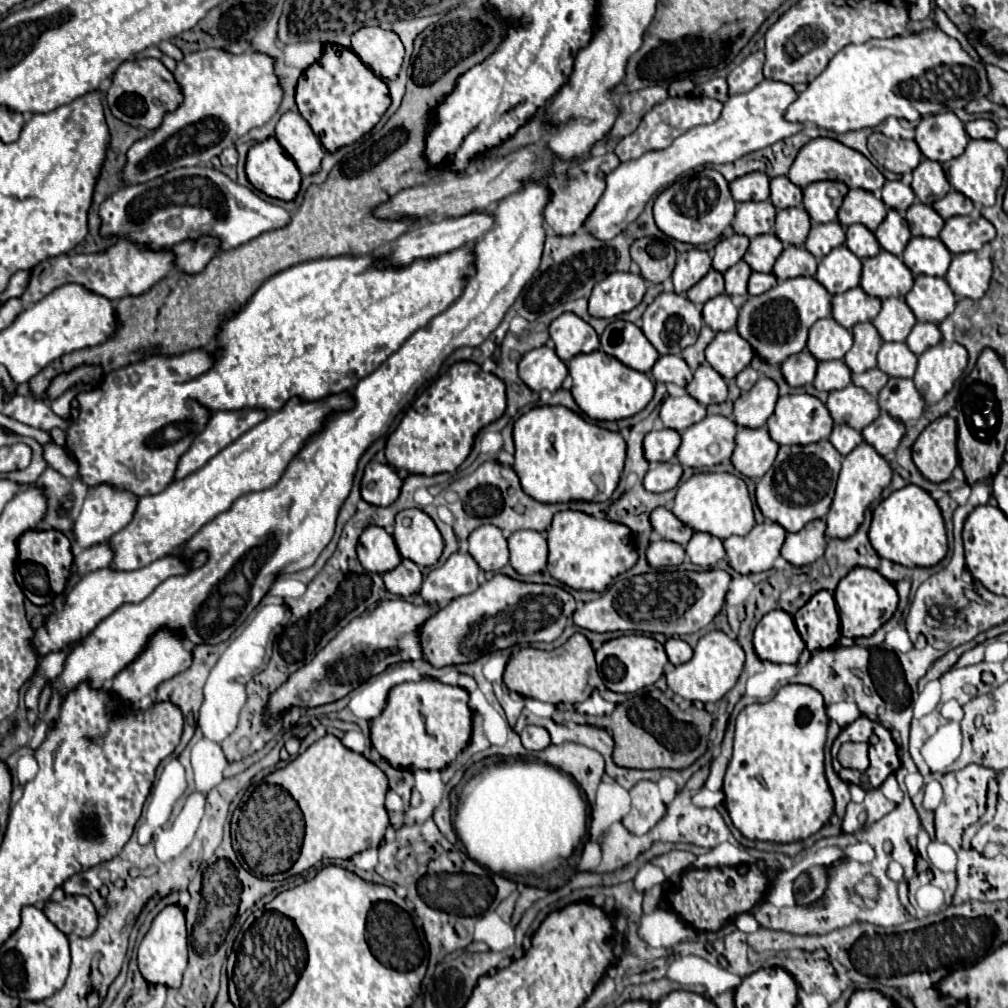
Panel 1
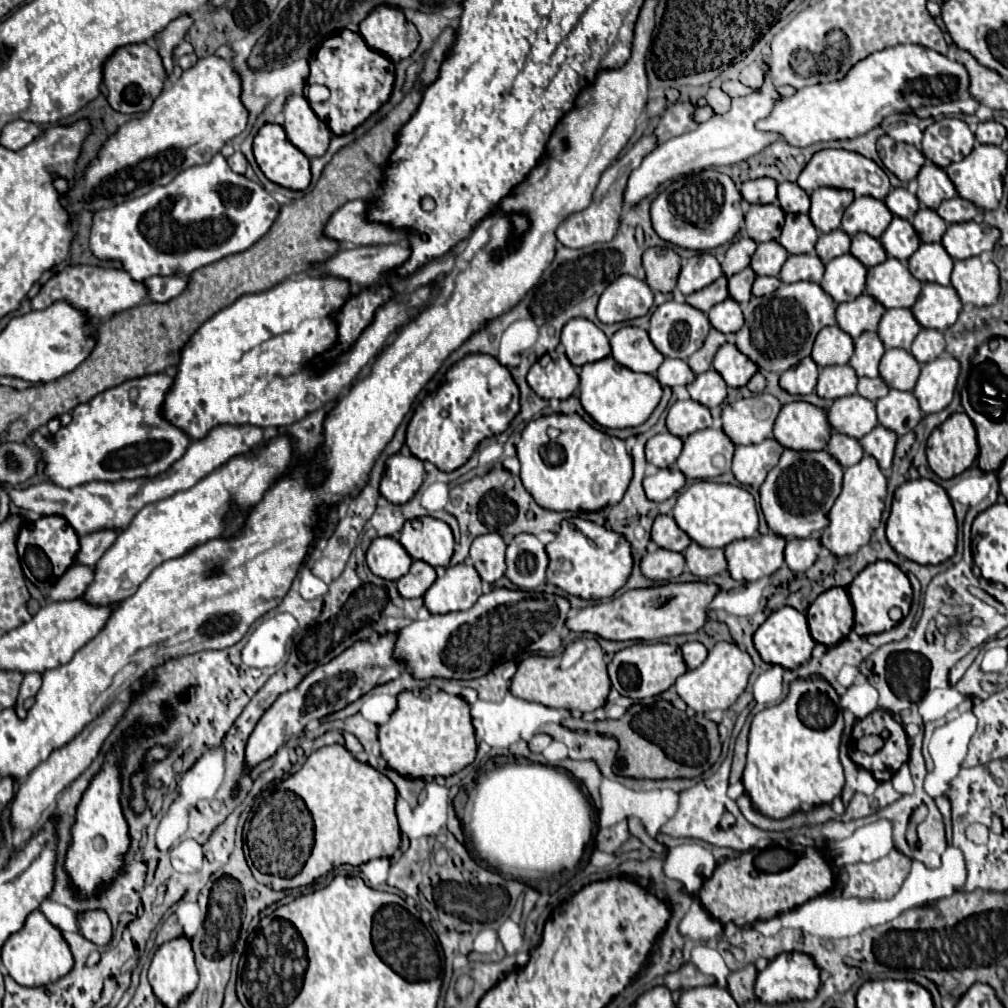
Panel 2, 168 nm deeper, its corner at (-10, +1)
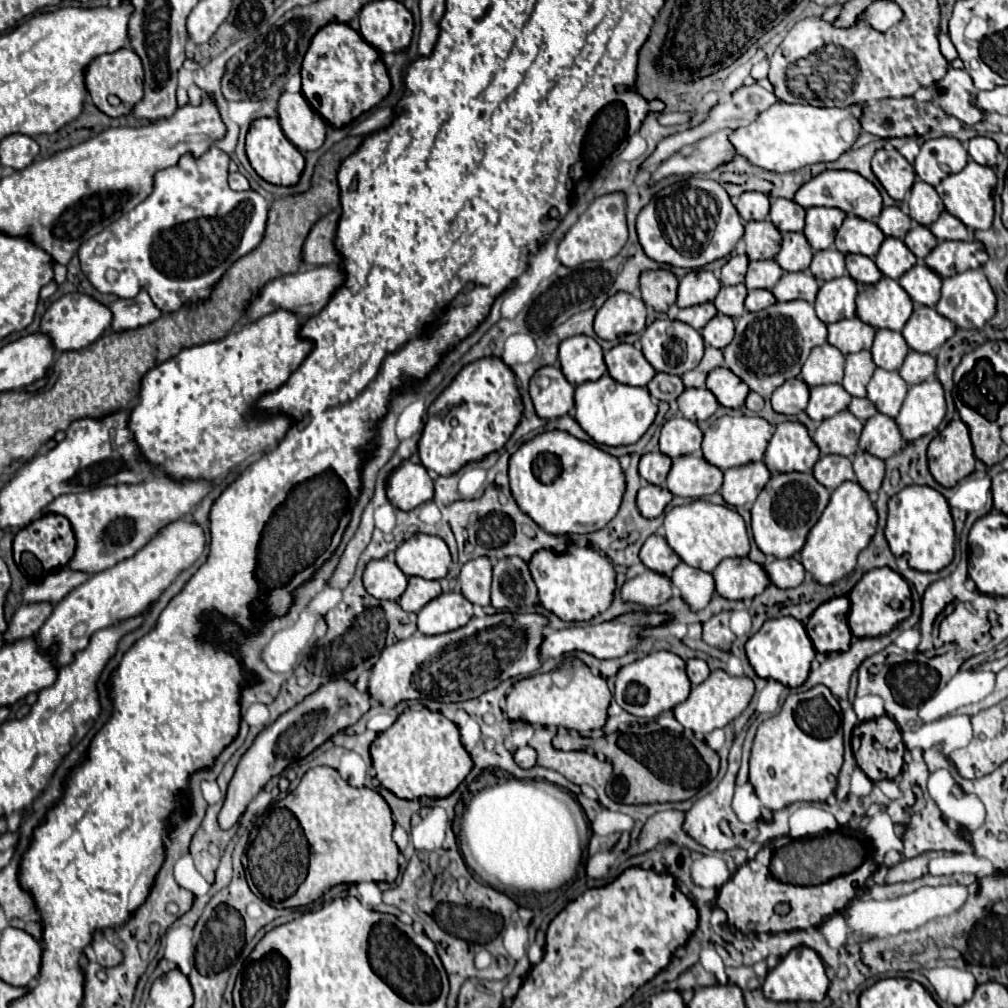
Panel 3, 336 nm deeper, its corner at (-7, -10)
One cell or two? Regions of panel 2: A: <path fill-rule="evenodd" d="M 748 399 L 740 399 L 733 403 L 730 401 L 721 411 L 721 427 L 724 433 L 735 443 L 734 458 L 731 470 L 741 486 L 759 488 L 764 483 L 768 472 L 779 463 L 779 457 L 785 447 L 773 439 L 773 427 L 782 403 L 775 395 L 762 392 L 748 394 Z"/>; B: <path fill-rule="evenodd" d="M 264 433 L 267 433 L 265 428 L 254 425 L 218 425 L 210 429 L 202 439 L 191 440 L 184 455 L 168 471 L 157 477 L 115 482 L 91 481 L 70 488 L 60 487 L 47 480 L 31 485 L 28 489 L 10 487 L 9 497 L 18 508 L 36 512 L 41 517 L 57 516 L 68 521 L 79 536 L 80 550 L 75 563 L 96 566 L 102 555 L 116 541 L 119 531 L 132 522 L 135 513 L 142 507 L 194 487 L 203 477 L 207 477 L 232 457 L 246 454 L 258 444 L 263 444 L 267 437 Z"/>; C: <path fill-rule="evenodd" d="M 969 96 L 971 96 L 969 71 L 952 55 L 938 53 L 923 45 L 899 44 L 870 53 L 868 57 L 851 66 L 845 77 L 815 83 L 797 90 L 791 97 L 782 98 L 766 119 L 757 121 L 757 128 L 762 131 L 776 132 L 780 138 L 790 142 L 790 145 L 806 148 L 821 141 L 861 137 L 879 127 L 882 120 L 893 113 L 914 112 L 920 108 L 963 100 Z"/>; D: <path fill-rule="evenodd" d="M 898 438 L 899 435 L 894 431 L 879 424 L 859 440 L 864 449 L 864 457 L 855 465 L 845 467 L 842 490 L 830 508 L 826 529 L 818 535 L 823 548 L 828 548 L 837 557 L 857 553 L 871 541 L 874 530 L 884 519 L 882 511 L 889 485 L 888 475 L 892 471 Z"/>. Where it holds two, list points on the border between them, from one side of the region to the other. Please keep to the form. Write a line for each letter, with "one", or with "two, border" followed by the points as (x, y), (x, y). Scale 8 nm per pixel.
A: two, border (772, 438), (768, 437), (757, 443), (738, 444), (735, 446)
B: two, border (118, 532), (114, 528), (102, 528), (79, 536)
C: one
D: two, border (865, 454), (869, 454), (887, 475)

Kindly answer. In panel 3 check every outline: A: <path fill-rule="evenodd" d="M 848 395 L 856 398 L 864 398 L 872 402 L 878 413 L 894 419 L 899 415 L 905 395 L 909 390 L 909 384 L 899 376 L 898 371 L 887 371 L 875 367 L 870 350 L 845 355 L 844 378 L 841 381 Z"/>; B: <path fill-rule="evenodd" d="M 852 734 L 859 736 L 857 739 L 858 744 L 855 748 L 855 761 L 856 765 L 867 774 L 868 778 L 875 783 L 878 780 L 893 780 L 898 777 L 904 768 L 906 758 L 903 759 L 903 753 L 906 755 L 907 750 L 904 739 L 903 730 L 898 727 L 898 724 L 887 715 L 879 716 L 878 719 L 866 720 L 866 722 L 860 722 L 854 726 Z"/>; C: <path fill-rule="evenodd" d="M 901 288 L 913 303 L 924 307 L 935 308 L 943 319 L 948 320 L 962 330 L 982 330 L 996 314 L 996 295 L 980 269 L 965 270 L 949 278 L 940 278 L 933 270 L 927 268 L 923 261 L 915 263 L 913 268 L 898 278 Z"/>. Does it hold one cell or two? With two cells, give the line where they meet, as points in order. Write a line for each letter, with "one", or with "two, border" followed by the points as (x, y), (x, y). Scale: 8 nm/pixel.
A: two, border (876, 367), (865, 386), (866, 396)
B: one
C: two, border (942, 278), (938, 300), (934, 307)

